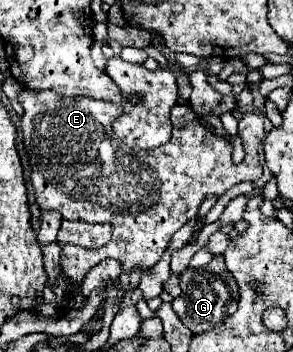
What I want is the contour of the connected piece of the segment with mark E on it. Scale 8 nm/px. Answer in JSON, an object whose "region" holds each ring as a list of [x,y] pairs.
{"region":[[[23,89],[19,93],[19,103],[25,113],[21,117],[23,145],[31,163],[31,185],[35,189],[35,203],[41,211],[57,211],[67,221],[89,221],[89,223],[111,223],[113,237],[111,243],[100,249],[85,251],[78,245],[65,244],[61,247],[61,271],[65,277],[81,283],[87,271],[99,265],[103,259],[117,259],[121,263],[123,273],[143,271],[153,267],[163,251],[167,249],[171,235],[179,231],[187,221],[195,219],[199,213],[199,205],[205,197],[215,195],[221,197],[227,189],[241,181],[257,181],[261,177],[261,165],[257,157],[257,149],[265,139],[263,117],[255,113],[247,113],[239,121],[239,135],[245,147],[245,159],[239,165],[233,165],[231,153],[233,145],[225,139],[213,135],[193,109],[187,103],[177,103],[171,109],[173,135],[171,139],[153,149],[153,151],[133,151],[125,147],[111,129],[111,121],[121,115],[121,109],[111,101],[89,99],[89,97],[63,97],[53,91],[33,91]]]}

